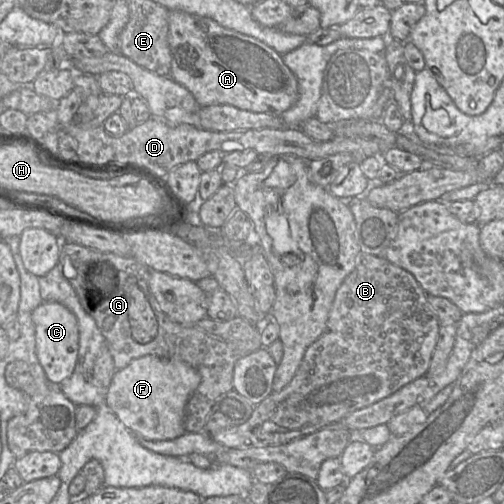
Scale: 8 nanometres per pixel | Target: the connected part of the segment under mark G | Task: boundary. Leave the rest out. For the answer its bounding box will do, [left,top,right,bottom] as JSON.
[58,242,262,432]

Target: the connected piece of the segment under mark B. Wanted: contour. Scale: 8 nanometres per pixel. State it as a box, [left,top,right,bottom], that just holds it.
[209,253,440,449]

